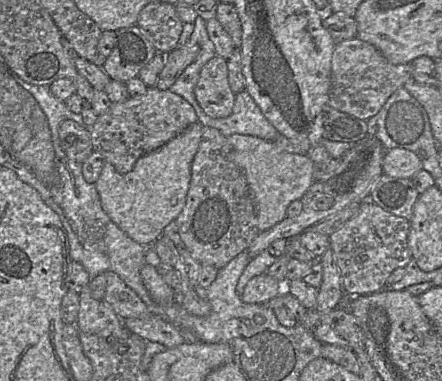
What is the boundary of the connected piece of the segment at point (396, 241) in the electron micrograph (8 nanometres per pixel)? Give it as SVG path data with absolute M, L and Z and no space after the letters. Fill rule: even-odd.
M371 200L361 203L359 211L329 237L346 295L380 291L395 269L407 266L412 259L408 246L409 230L409 220L391 214Z

